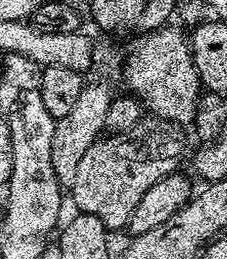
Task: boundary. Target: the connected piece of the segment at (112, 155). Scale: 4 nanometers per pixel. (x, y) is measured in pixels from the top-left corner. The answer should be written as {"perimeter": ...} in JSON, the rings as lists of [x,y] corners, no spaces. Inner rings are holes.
{"perimeter":[[[103,135],[99,137],[96,143],[92,143],[92,147],[88,147],[88,152],[84,154],[84,159],[80,159],[80,168],[76,170],[76,179],[72,186],[74,192],[74,209],[80,213],[88,215],[96,215],[96,219],[100,219],[100,223],[106,225],[107,230],[115,231],[114,229],[125,230],[132,219],[132,211],[136,211],[136,207],[140,204],[140,199],[144,199],[144,194],[148,191],[148,187],[152,187],[152,183],[156,183],[161,177],[166,177],[170,173],[175,172],[179,168],[178,157],[174,153],[170,153],[170,145],[166,141],[157,141],[154,137],[142,137],[139,141],[128,141],[132,139],[123,139],[118,135]]]}

